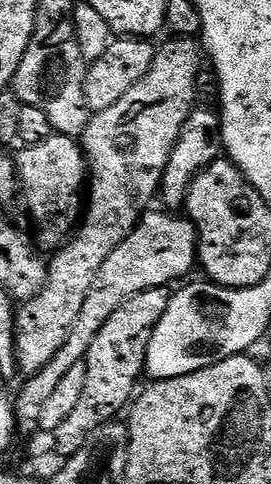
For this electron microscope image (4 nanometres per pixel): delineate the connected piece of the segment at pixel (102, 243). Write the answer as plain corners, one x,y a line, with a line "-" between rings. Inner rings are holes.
172,37
171,39
168,39
168,42
166,42
165,45
162,46
161,49
157,51
156,58
153,59
152,65
151,65
151,61
150,61
150,64
147,66
146,72
145,72
144,76
140,78
140,81
138,83
134,83
134,87
130,87
130,91
126,91
126,95
122,95
122,99
118,99
118,103
114,103
114,107
106,107
106,111
102,111
101,113
93,113
92,118
90,118
90,120
88,121
88,126
86,127
86,131
84,132
84,136
82,138
82,148
83,148
84,155
86,158
86,169
87,169
87,172
89,172
89,171
92,172
92,182
90,182
89,185
87,182
87,185
86,185
86,212
83,214
82,220
79,222
78,228
75,230
74,236
71,239
65,241
64,244
61,245
59,249
55,250
55,252
53,252
51,254
52,261
51,261
51,257
50,257
50,260
47,262
48,281
42,287
42,291
40,292
40,294
38,296
36,296
34,299
30,299
29,301
23,302
23,304
21,304
19,306
18,312
16,313
16,369
19,370
19,372
21,372
21,371
24,372
26,375
25,378
31,379
31,378
37,376
38,374
41,373
42,370
44,370
44,368
46,366
48,366
50,364
50,362
53,359
55,359
55,357
59,357
59,356
61,356
61,354
63,354
65,352
64,344
66,344
67,341
71,339
72,333
73,333
73,337
74,337
74,330
77,328
77,326
79,326
79,323
80,323
80,312
82,311
82,307
86,303
86,295
90,295
90,287
94,287
94,279
98,275
98,271
102,271
102,263
106,263
106,259
110,255
110,251
114,251
114,247
118,247
119,245
121,245
122,242
124,240
126,240
128,238
128,236
130,236
131,233
133,233
133,231
135,231
137,225
140,224
140,218
141,218
142,214
145,212
145,210
147,210
149,208
149,206
151,206
148,204
151,203
152,196
154,196
155,193
157,196
157,194
159,194
161,192
161,189
162,189
162,186
164,183
164,172
166,171
166,167
170,163
170,155
172,154
172,152
174,151
174,147
178,143
178,135
182,131
182,127
186,123
186,119
188,118
189,115
192,114
192,110
193,110
194,106
197,104
197,101
196,101
196,80
198,80
200,77
200,53
201,53
201,57
202,57
202,45
201,45
201,42
199,40
193,39
191,37

